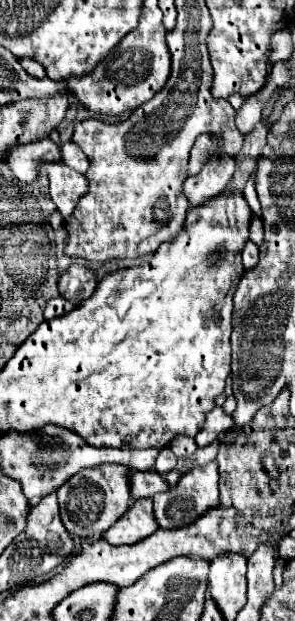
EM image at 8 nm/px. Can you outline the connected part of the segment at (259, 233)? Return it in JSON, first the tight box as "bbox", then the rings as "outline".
{"bbox":[249,215,263,245],"outline":[[[253,215],[253,223],[249,223],[249,231],[251,231],[251,241],[255,245],[261,245],[261,241],[263,241],[263,225],[261,225],[261,219],[257,215]]]}

